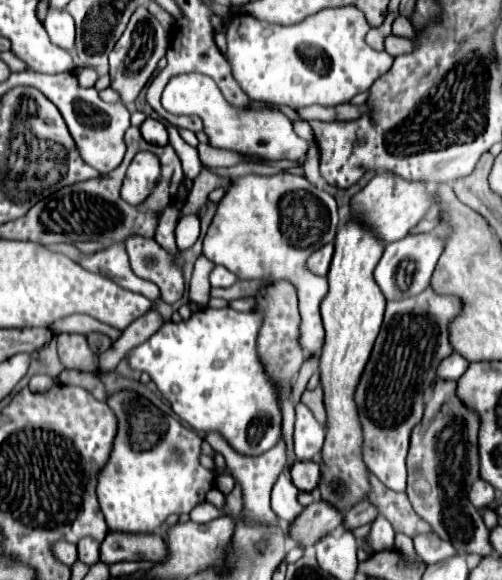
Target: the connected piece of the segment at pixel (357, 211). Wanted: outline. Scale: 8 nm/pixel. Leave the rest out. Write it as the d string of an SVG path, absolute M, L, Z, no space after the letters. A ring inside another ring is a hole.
M386 170L375 173L368 186L352 198L352 214L356 218L364 218L364 222L368 222L368 226L372 226L372 230L376 230L384 242L394 242L404 238L434 204L436 196L432 190L428 190L426 182L408 182Z

